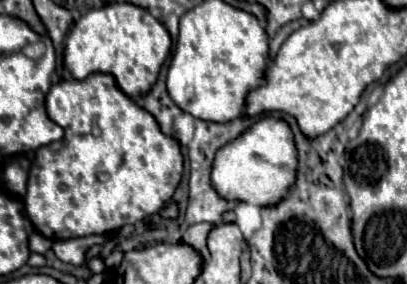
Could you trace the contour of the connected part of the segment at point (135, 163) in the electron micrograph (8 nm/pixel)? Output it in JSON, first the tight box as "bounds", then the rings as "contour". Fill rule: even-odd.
{"bounds":[25,74,183,240],"contour":[[[91,74],[85,80],[61,80],[47,94],[45,106],[47,106],[47,114],[51,116],[51,120],[65,130],[65,136],[61,140],[57,140],[57,142],[51,142],[51,144],[39,148],[35,152],[35,160],[31,164],[29,182],[27,182],[27,194],[25,194],[25,212],[27,212],[29,220],[33,222],[33,226],[37,228],[37,232],[41,232],[47,238],[59,238],[59,240],[91,236],[91,234],[107,234],[107,232],[119,230],[125,224],[137,224],[137,222],[145,220],[147,216],[153,216],[155,212],[159,212],[165,204],[169,204],[175,188],[179,186],[181,174],[183,174],[181,146],[179,146],[177,138],[167,136],[167,134],[161,132],[157,120],[147,110],[137,106],[125,92],[121,92],[121,88],[117,86],[117,82],[115,82],[115,78],[111,74]]]}

